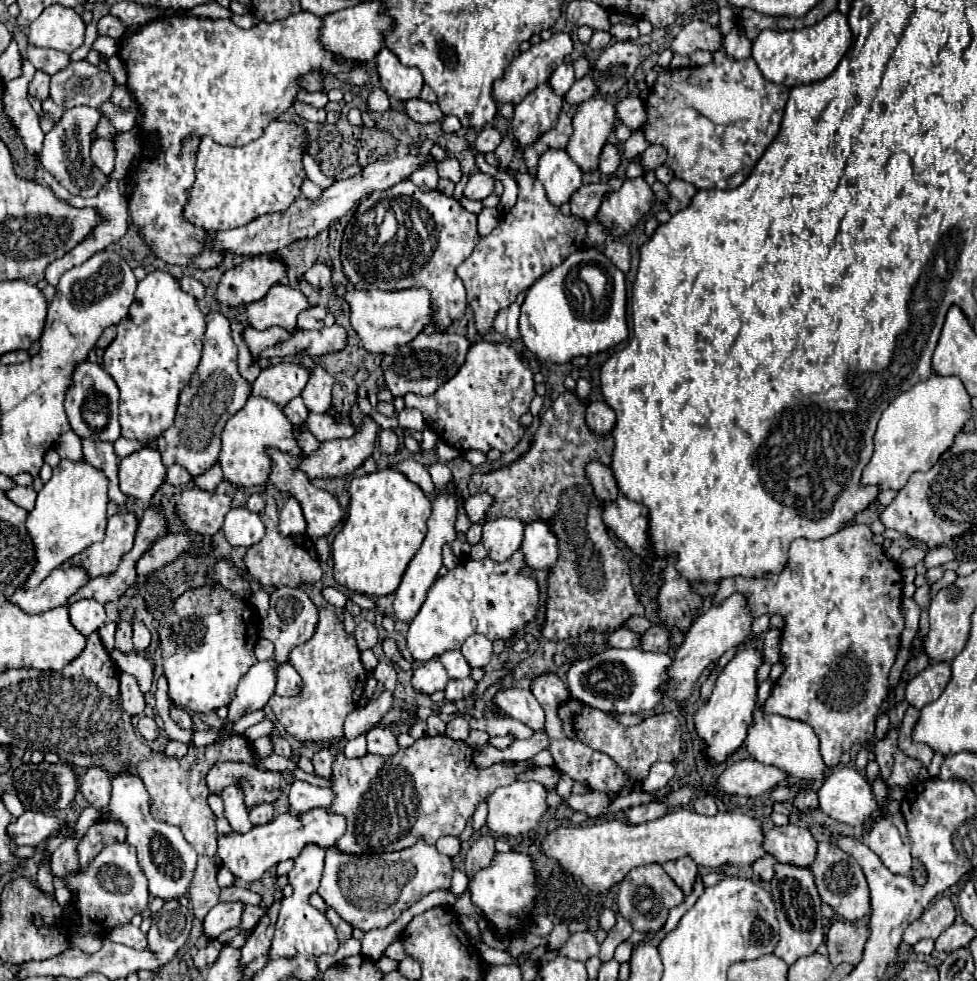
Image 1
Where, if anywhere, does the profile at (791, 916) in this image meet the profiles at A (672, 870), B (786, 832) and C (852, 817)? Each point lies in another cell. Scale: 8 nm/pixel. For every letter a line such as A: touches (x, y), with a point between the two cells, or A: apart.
A: apart
B: touches (794, 865)
C: apart

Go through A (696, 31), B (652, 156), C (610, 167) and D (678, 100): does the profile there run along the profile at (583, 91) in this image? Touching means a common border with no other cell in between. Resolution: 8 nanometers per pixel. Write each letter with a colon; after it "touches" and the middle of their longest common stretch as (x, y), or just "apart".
A: apart
B: apart
C: apart
D: apart

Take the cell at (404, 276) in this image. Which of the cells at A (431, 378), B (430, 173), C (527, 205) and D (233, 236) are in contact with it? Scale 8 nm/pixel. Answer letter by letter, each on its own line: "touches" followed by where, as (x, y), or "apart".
A: touches (434, 332)
B: touches (419, 188)
C: touches (459, 276)
D: touches (380, 190)

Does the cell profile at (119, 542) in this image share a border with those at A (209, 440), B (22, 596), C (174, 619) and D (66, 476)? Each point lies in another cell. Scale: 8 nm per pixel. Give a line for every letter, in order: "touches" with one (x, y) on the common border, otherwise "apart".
A: apart
B: touches (81, 567)
C: apart
D: touches (90, 544)

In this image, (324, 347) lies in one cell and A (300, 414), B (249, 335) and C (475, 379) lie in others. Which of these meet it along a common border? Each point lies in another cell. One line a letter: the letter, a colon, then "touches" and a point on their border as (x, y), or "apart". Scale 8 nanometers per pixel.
A: apart
B: touches (274, 344)
C: apart

